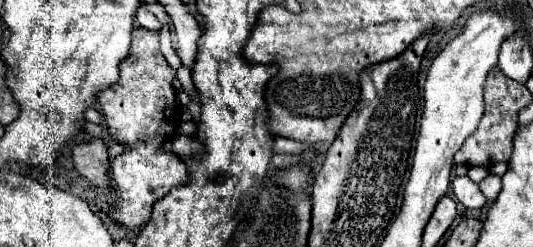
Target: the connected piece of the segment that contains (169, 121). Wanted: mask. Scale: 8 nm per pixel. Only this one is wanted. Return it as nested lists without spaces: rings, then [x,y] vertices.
[[[134,28],[130,56],[120,64],[120,80],[98,94],[110,134],[118,142],[132,144],[132,150],[114,158],[114,166],[110,168],[110,178],[118,196],[110,206],[110,216],[128,228],[146,224],[152,214],[152,204],[188,180],[184,162],[176,154],[162,150],[166,138],[176,132],[178,106],[172,83],[176,72],[162,56],[159,35],[159,31]]]

